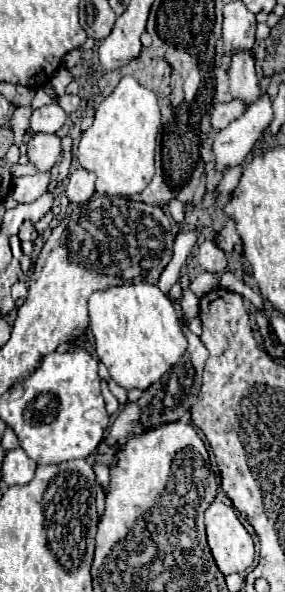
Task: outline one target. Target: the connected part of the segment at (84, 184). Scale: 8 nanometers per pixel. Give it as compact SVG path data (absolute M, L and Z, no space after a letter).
M76 168L68 178L66 198L76 204L86 204L94 194L94 182L96 182L94 172L90 172L86 168Z

